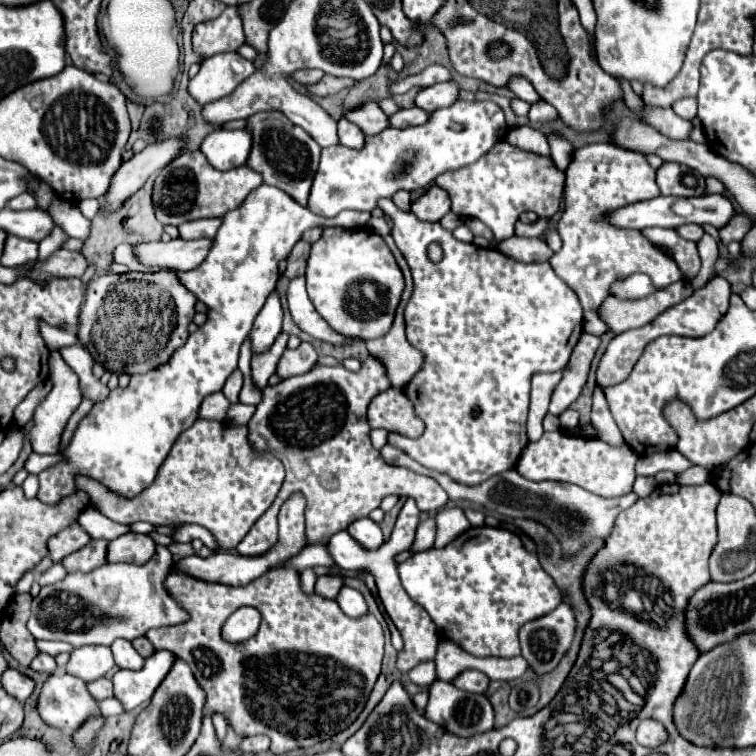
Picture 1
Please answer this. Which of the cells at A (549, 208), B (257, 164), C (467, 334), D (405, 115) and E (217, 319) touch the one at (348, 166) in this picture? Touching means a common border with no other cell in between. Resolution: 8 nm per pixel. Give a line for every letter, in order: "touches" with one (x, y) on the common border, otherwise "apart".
A: touches (469, 164)
B: touches (313, 177)
C: touches (382, 198)
D: touches (411, 126)
E: touches (337, 214)

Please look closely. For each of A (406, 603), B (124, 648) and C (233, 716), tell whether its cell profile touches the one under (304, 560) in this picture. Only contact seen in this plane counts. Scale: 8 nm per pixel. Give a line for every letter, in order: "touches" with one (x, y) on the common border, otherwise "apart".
A: touches (331, 555)
B: apart
C: touches (293, 566)

